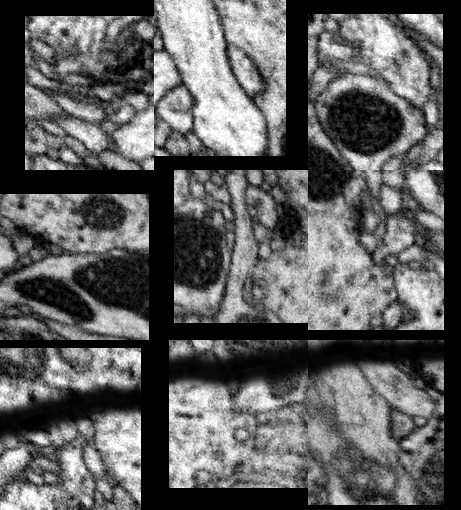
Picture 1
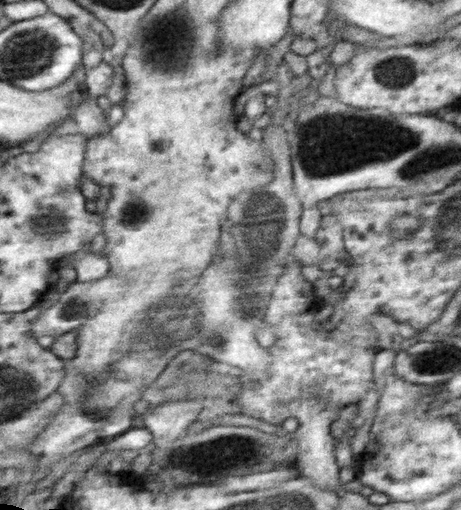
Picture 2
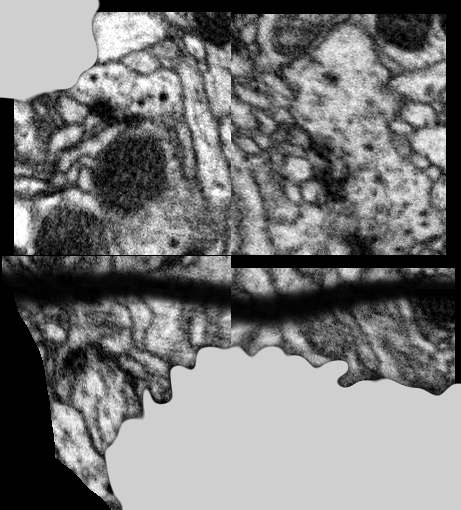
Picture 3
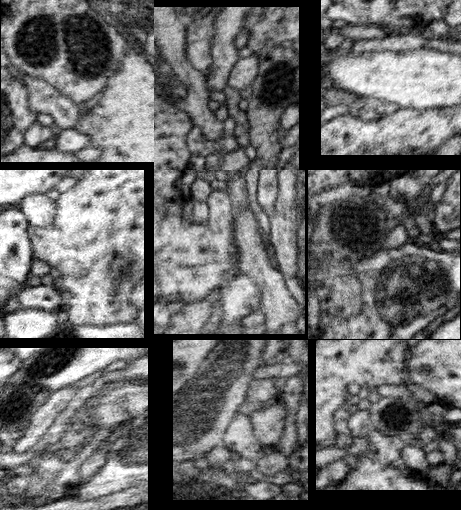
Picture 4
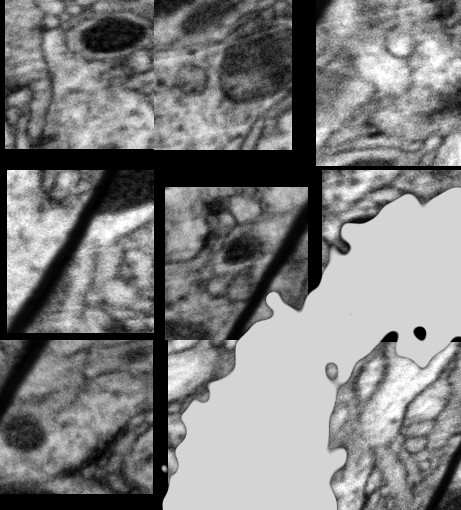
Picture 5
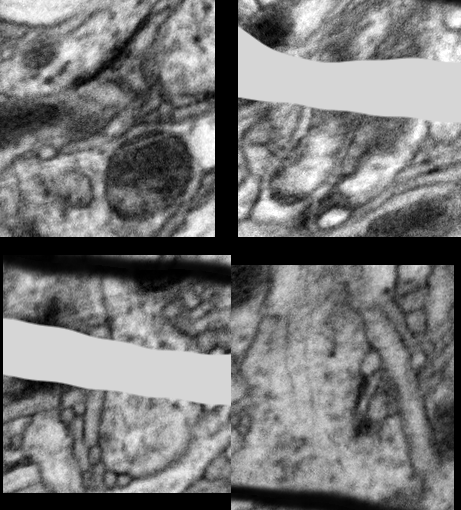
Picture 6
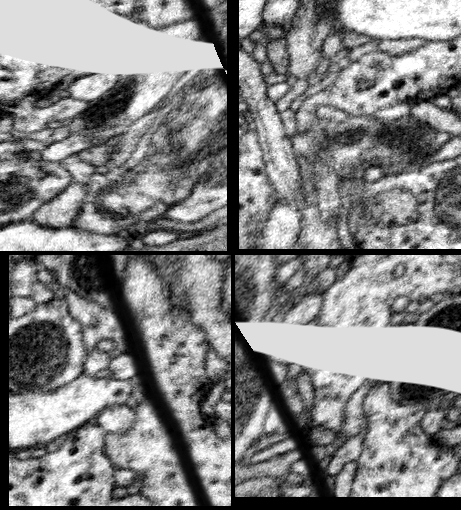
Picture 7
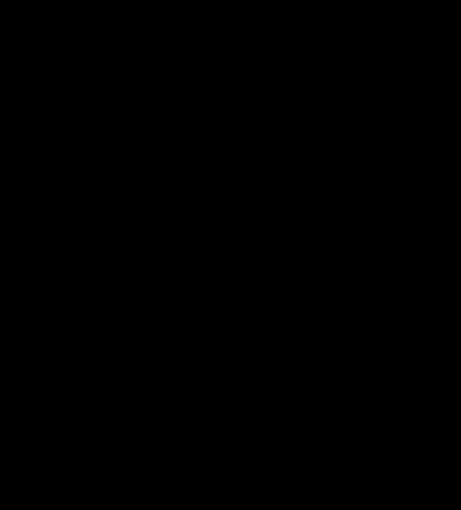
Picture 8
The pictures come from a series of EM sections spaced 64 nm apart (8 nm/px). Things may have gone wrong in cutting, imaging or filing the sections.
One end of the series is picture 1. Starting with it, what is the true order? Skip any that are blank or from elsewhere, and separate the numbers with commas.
1, 2, 5, 6, 7, 4, 3

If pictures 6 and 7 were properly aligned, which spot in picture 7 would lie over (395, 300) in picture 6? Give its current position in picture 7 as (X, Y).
(258, 42)

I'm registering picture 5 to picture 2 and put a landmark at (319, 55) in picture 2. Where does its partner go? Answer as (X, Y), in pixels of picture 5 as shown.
(430, 450)

